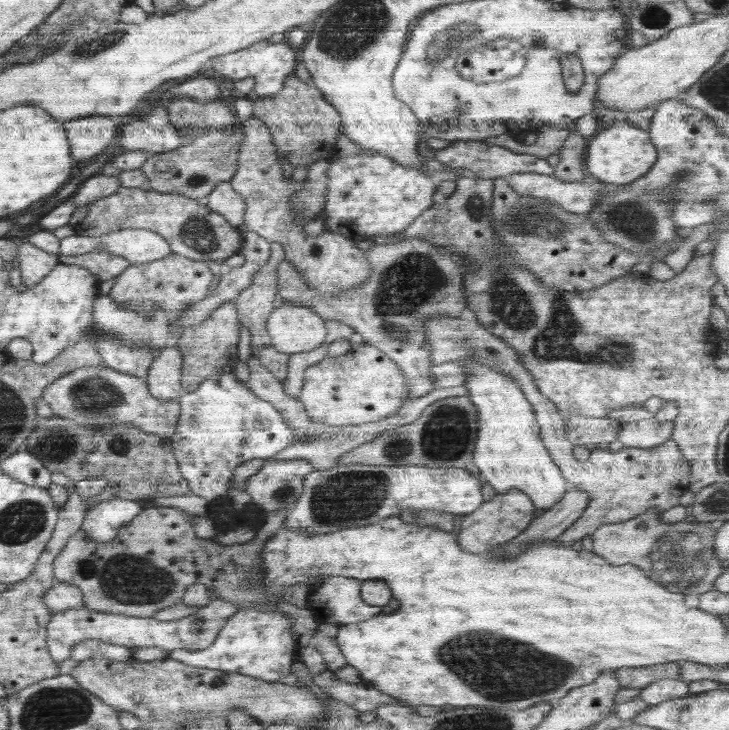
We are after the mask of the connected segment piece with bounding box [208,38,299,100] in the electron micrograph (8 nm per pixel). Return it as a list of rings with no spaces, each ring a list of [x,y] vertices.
[[[266,38],[262,42],[250,45],[247,49],[211,58],[208,66],[214,68],[220,76],[233,81],[252,78],[254,90],[248,98],[256,100],[260,97],[276,95],[284,87],[284,79],[295,72],[298,58],[299,50],[292,48],[287,41],[272,43],[269,38]]]

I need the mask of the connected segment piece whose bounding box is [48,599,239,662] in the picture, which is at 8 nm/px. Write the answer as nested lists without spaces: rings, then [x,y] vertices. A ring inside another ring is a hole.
[[[213,599],[208,606],[190,614],[190,616],[174,621],[158,621],[152,617],[140,618],[126,616],[125,614],[103,613],[102,611],[88,610],[88,608],[67,609],[52,613],[52,621],[48,625],[49,653],[56,662],[62,662],[71,658],[71,649],[82,641],[100,640],[112,645],[120,645],[131,648],[148,648],[157,646],[164,650],[180,650],[186,652],[208,648],[212,645],[220,630],[228,622],[238,607],[224,600]]]

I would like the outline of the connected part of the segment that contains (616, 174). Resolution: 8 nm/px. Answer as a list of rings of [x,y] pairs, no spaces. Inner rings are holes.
[[[618,118],[608,130],[603,129],[588,142],[585,170],[590,179],[597,179],[611,185],[626,185],[640,178],[656,163],[657,151],[650,141],[649,132],[627,124]]]

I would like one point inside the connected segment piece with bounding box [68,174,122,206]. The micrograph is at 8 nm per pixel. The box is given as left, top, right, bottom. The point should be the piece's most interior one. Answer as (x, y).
(97, 186)

